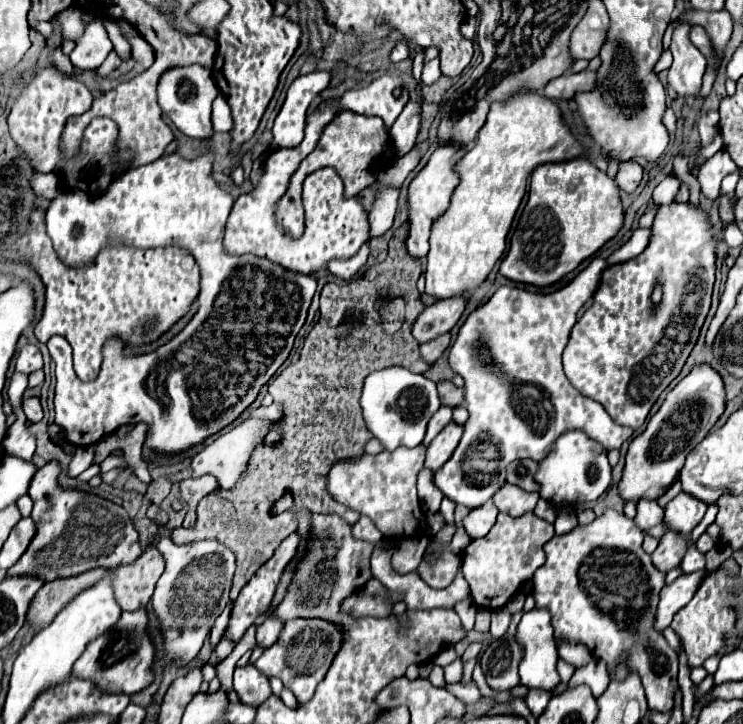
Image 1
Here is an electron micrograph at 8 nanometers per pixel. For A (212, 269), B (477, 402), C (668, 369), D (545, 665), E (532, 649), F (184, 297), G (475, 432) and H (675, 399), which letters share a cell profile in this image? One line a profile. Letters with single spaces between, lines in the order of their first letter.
A
B G
C
D E
F
H

